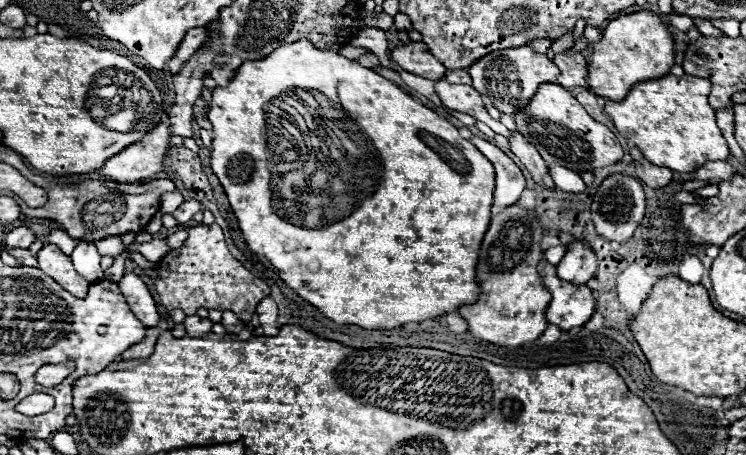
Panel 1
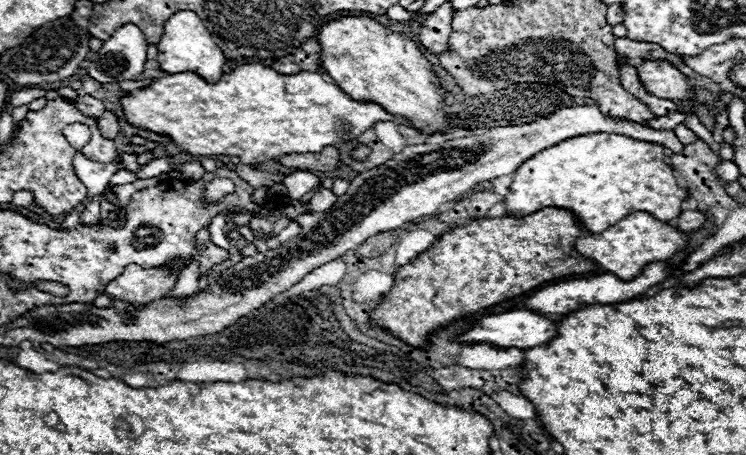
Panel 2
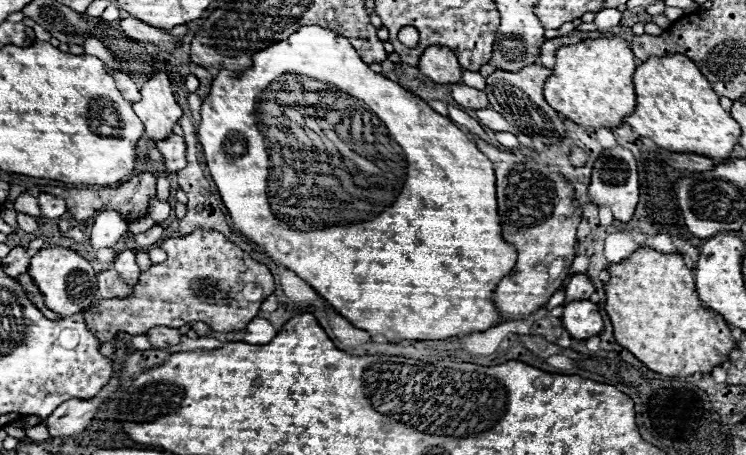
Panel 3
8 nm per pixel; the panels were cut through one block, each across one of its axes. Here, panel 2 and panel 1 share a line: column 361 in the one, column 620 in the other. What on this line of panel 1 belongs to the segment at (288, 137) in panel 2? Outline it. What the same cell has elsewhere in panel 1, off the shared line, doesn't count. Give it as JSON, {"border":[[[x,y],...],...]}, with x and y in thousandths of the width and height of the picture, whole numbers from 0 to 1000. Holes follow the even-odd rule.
{"border":[[[890,167],[853,185],[845,207],[831,220],[812,220],[810,246],[823,268],[826,286],[847,308],[866,352],[906,378],[930,378],[946,356],[973,352],[979,330],[960,277],[957,242],[949,233],[952,180],[933,167]]]}

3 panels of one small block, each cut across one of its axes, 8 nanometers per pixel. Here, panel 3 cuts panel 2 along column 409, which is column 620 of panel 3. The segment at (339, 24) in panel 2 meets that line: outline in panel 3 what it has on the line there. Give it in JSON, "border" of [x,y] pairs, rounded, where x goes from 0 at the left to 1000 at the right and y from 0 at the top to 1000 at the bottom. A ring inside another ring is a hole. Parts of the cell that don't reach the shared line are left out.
{"border":[[[786,84],[775,97],[745,110],[745,145],[743,163],[732,176],[729,215],[745,246],[775,277],[783,277],[786,286],[826,281],[845,246],[850,246],[853,233],[853,204],[847,185],[850,154],[853,123],[836,84]]]}

